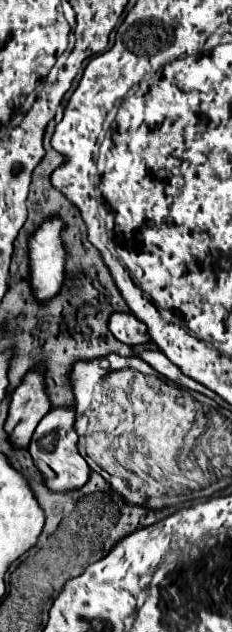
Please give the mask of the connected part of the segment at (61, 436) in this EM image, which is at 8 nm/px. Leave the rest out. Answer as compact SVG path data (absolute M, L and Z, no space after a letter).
M72 405L50 409L38 423L38 427L32 435L32 441L28 445L34 465L40 469L40 473L46 479L46 485L52 491L78 489L88 481L88 475L90 475L88 463L84 461L84 457L78 451L78 435L74 429L74 421L76 421L76 409Z

